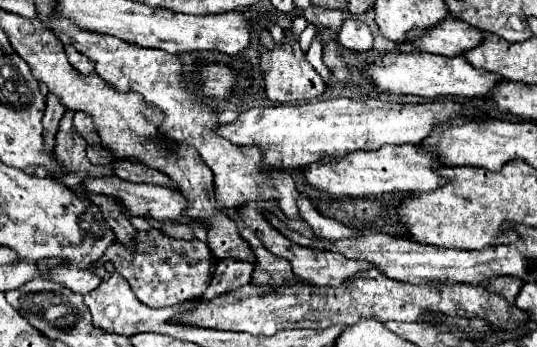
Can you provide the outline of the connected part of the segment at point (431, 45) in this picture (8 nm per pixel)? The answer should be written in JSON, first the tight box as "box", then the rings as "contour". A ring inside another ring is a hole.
{"box":[410,17,484,57],"contour":[[[456,17],[444,19],[440,25],[428,29],[426,33],[418,33],[412,37],[410,43],[414,49],[422,49],[426,53],[458,57],[474,47],[478,47],[484,39],[484,33]]]}

